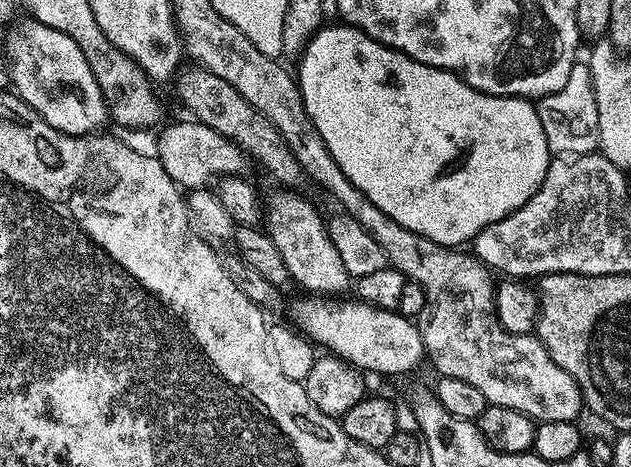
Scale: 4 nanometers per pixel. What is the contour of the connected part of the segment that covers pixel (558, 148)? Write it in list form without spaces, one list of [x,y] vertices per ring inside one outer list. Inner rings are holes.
[[[584,61],[574,62],[567,84],[559,92],[544,94],[536,99],[539,124],[543,124],[543,136],[547,136],[550,155],[592,154],[598,149],[599,108],[595,104],[595,88],[591,72]]]

